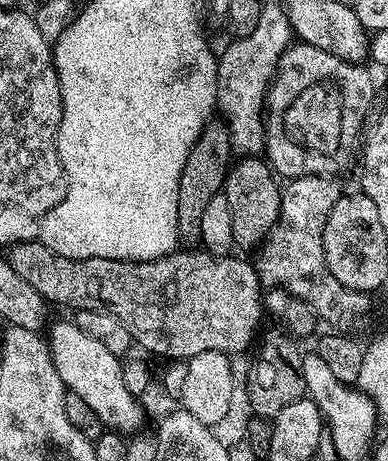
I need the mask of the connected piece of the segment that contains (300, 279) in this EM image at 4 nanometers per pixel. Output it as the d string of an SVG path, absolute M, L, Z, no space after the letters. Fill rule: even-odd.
M317 175L290 178L281 189L279 218L253 258L260 286L287 290L292 297L309 303L320 322L332 321L335 327L351 325L358 317L365 316L372 300L366 293L358 293L337 283L323 261L325 223L329 211L333 211L333 203L345 193L337 182L335 177Z

